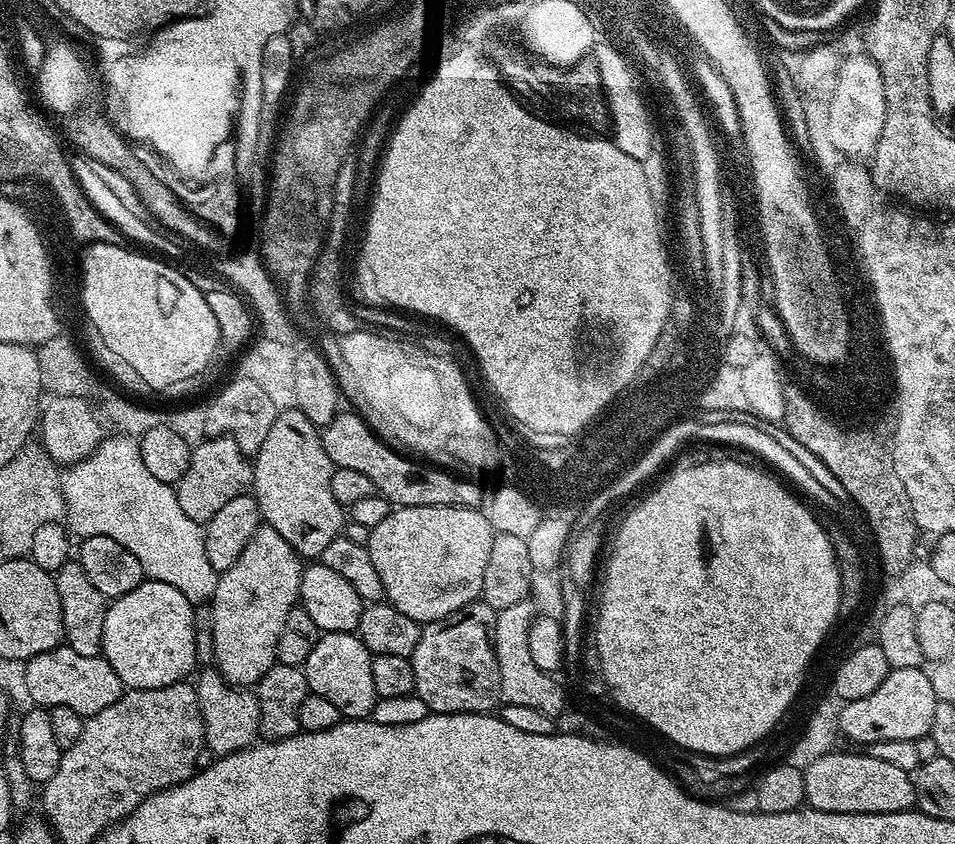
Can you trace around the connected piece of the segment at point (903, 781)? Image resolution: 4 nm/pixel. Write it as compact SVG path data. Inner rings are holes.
M854 750L858 752L824 752L812 765L804 768L804 781L806 782L806 794L804 795L807 807L817 808L823 812L857 812L858 814L886 814L887 812L906 812L915 805L916 802L916 786L913 777L906 770L902 770L902 766L898 766L894 762L886 762L882 758L878 758L874 754L866 753L864 750Z

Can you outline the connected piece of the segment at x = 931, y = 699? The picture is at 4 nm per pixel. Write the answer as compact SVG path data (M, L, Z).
M893 668L874 694L849 700L839 709L838 728L858 746L875 746L887 740L916 741L931 733L937 703L934 686L924 668Z

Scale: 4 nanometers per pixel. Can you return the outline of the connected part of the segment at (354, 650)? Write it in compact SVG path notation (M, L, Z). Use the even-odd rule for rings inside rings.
M323 633L318 642L318 646L314 646L314 650L310 650L310 658L306 658L306 662L302 665L309 692L322 694L322 698L329 700L333 706L338 706L341 717L350 720L363 720L371 717L372 707L376 705L378 699L376 691L374 690L374 678L370 674L372 657L372 653L366 650L366 646L362 643L359 636L353 633Z

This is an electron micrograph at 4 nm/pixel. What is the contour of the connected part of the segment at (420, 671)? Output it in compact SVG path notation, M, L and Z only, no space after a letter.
M473 602L454 614L423 625L418 646L410 657L414 666L415 695L426 702L429 713L491 713L500 700L500 675L492 649L490 625L494 613L487 604Z

